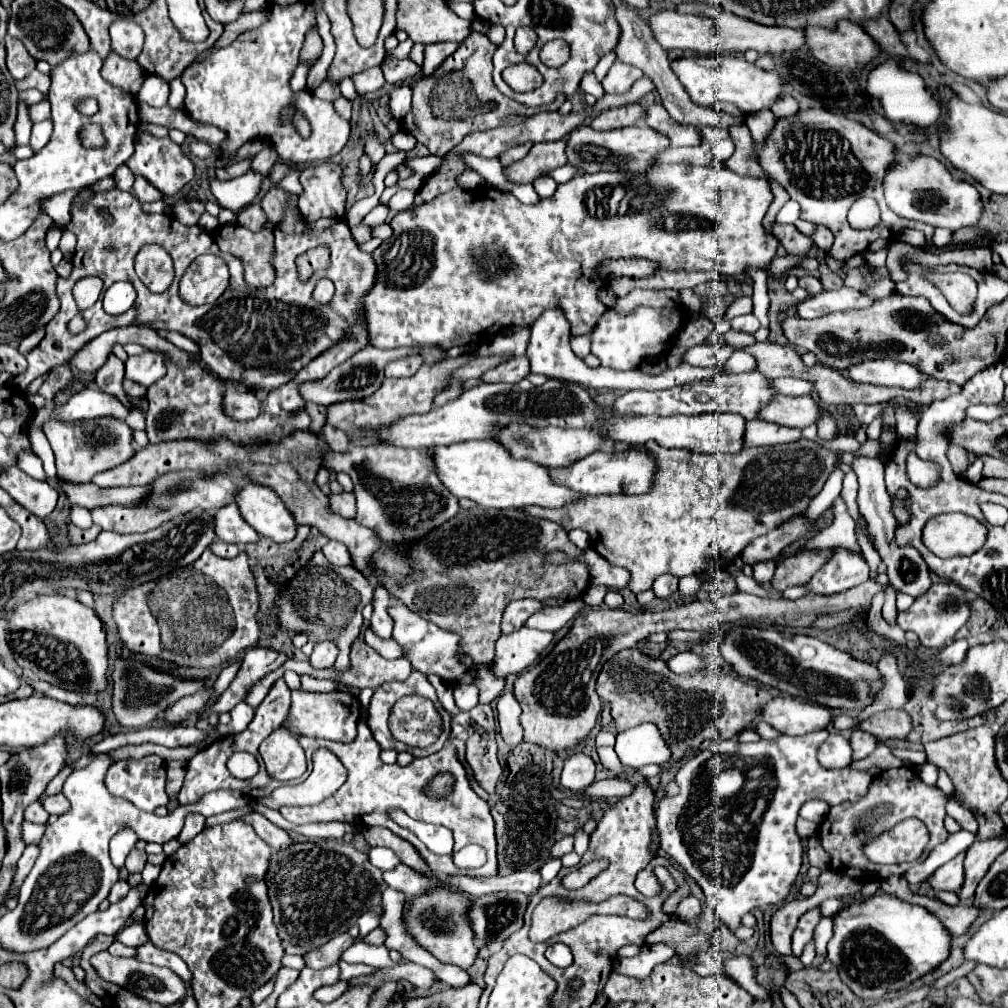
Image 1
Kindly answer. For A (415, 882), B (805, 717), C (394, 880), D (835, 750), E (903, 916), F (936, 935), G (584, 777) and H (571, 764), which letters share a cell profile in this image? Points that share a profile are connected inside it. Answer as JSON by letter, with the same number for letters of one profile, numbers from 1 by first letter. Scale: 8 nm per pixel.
{"A":1,"B":2,"C":1,"D":3,"E":4,"F":4,"G":5,"H":5}

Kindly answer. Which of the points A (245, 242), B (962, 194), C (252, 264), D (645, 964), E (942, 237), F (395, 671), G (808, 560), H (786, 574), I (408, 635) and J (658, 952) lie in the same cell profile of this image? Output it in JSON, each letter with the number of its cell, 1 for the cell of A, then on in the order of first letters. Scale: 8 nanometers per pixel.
{"A":1,"B":2,"C":1,"D":3,"E":4,"F":5,"G":6,"H":6,"I":7,"J":3}

